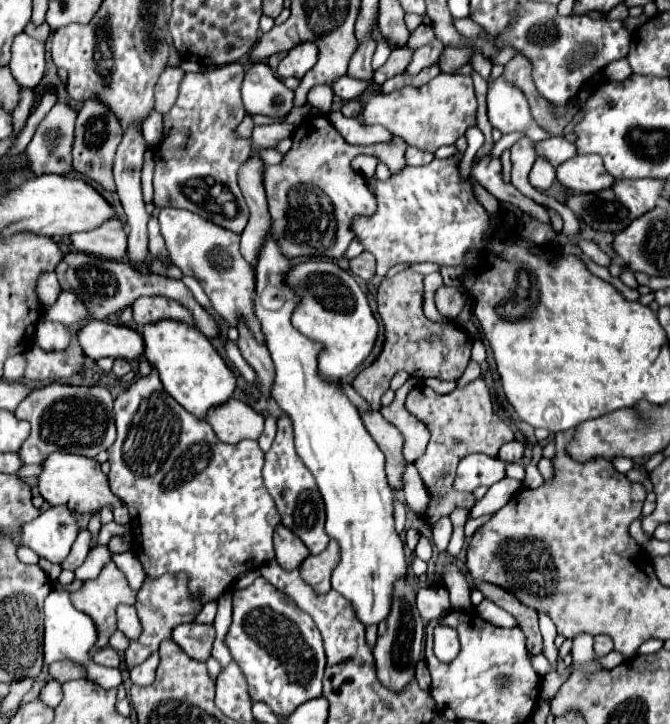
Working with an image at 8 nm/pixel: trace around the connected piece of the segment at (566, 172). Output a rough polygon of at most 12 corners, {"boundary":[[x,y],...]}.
{"boundary":[[596,154],[574,156],[556,178],[574,192],[598,192],[614,184]]}

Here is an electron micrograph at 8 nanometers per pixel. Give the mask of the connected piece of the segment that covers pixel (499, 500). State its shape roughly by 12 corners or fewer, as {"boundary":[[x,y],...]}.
{"boundary":[[500,480],[468,518],[494,514],[516,494],[518,480]]}

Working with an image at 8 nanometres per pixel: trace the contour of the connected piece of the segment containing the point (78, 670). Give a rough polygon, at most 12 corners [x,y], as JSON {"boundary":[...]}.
{"boundary":[[70,660],[54,662],[48,674],[56,682],[84,678],[84,668]]}

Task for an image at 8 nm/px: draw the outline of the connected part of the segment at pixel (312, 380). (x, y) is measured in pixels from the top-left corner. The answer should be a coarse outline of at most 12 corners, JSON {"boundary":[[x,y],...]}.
{"boundary":[[268,232],[254,314],[270,396],[324,498],[332,588],[362,624],[408,574],[384,454],[322,344],[290,322],[290,258]]}

